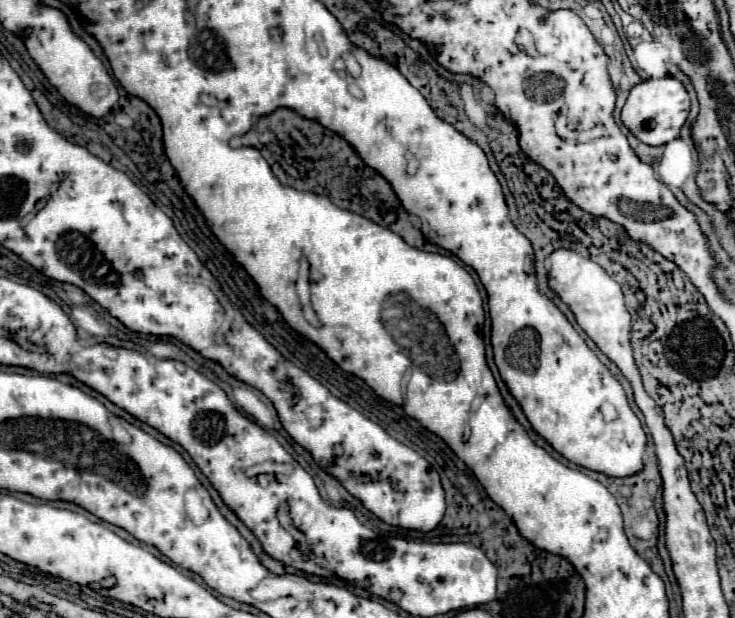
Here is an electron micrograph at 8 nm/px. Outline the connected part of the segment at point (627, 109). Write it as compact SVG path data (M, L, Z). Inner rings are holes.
M673 77L647 79L647 81L637 83L629 91L629 97L621 109L623 125L639 141L643 141L647 145L665 145L665 143L677 139L679 129L683 127L687 115L689 115L689 95L687 95L685 87Z

